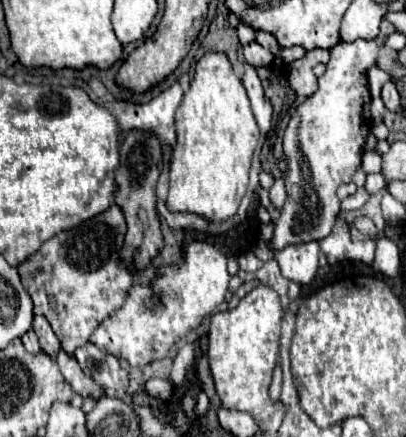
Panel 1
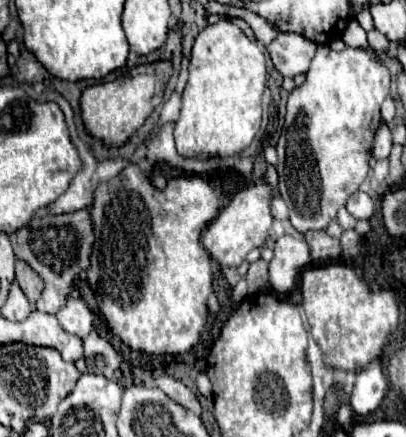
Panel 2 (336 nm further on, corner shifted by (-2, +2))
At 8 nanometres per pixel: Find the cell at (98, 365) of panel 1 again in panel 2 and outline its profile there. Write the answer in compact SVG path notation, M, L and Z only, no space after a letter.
M91 332L85 340L85 362L87 372L91 374L103 374L107 378L113 378L115 372L121 366L121 356L115 352L109 340L101 338L97 332Z

